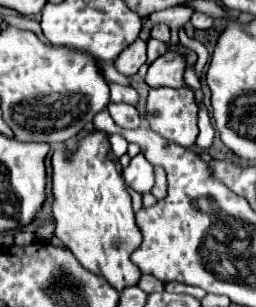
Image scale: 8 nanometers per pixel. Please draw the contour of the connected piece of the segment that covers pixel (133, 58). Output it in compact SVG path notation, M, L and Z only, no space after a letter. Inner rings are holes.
M137 39L131 47L127 47L127 51L123 51L123 55L119 59L115 59L115 65L119 69L119 73L133 77L137 75L139 67L147 61L147 53L145 53L145 43L141 39Z

